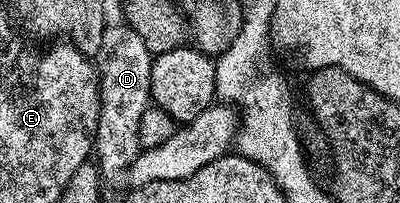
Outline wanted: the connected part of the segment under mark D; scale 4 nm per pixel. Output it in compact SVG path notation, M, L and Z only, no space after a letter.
M127 24L109 25L104 31L104 49L98 69L100 72L100 115L96 129L94 158L100 167L105 187L129 185L128 169L140 155L140 125L142 112L152 102L150 72L154 55Z

